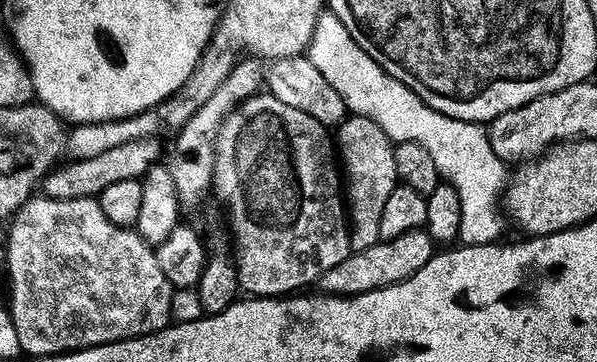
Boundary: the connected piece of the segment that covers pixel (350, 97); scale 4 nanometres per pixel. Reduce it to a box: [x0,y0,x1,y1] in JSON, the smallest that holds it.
[307,20,507,245]

